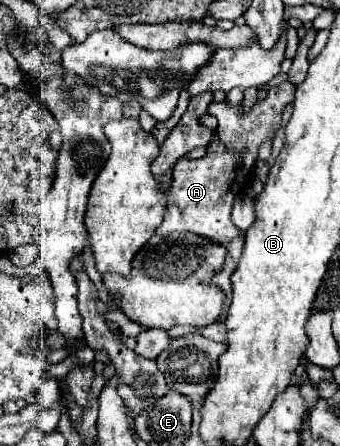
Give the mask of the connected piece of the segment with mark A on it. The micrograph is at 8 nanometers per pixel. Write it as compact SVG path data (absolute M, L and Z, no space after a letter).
M283 81L281 85L271 87L267 91L265 99L255 99L251 111L243 111L241 105L229 105L227 101L211 103L207 113L211 113L213 117L219 119L219 127L217 127L215 137L207 145L207 155L197 161L183 157L173 167L173 187L169 193L169 205L167 205L165 219L163 219L161 227L157 229L157 233L165 235L165 233L173 233L173 231L191 231L191 233L203 235L203 237L211 239L213 243L219 243L221 247L227 249L225 265L219 273L215 273L217 285L225 291L223 313L219 315L217 323L225 321L225 315L227 315L227 309L231 303L229 277L239 263L239 255L241 255L243 243L245 243L243 231L239 231L231 221L233 201L235 201L237 191L241 191L241 187L249 179L249 173L257 161L259 147L265 141L273 141L273 137L277 135L277 131L281 127L281 119L283 119L283 109L287 107L287 103L293 101L293 91L295 91L295 85L289 81Z

